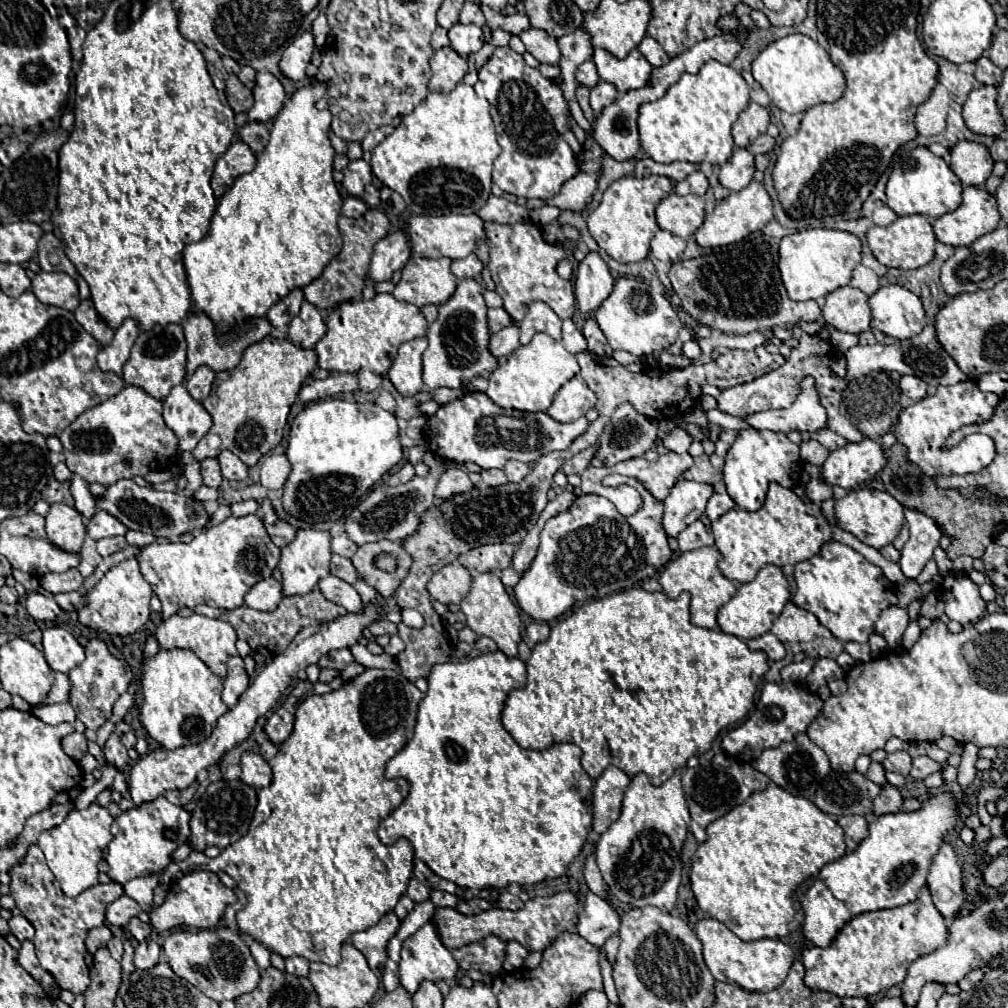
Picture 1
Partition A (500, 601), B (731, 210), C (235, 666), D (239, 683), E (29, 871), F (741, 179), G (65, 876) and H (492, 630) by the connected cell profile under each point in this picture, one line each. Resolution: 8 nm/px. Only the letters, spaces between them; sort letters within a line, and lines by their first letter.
A H
B
C D
E
F
G

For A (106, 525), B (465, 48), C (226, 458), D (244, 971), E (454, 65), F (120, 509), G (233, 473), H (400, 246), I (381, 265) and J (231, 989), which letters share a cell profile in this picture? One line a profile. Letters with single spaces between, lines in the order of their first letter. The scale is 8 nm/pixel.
A
B
C G
D J
E
F
H I

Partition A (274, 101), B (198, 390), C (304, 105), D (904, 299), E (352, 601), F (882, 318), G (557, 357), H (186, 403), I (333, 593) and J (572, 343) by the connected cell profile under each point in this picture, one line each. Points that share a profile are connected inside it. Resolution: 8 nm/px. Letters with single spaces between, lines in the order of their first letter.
A
B
C
D F
E I
G
H
J

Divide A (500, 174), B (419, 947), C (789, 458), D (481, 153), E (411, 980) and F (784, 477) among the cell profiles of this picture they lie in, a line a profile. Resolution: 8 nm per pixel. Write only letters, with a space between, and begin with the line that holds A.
A
B E
C F
D

